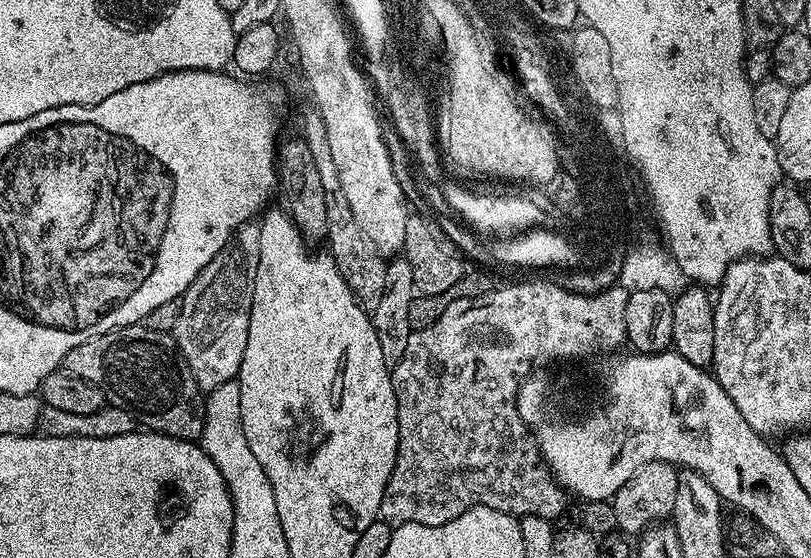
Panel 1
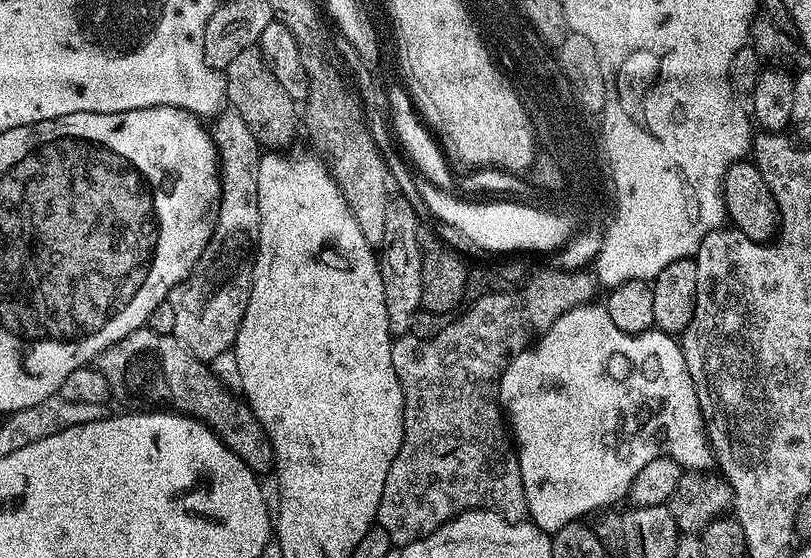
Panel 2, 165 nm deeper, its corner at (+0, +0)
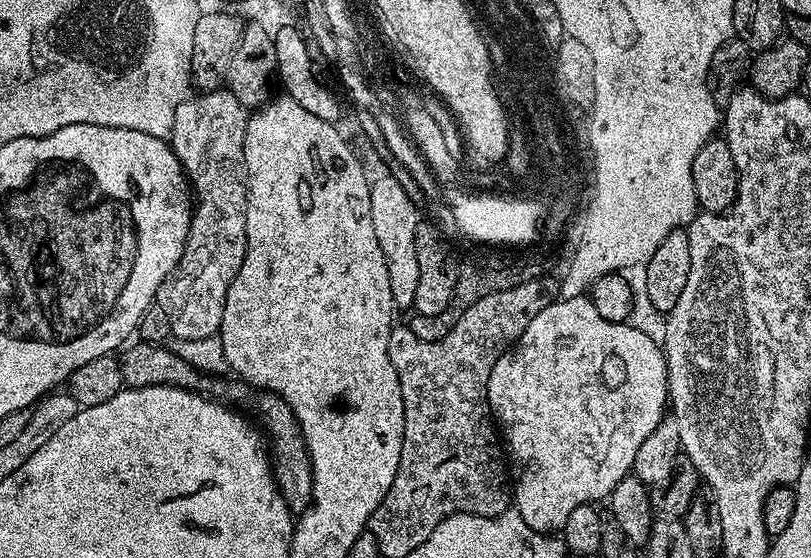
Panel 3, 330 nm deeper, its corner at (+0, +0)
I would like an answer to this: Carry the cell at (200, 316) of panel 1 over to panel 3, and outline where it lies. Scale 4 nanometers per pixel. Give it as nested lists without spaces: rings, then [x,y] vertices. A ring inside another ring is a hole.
[[[221,86],[213,92],[189,95],[174,116],[170,143],[194,193],[194,207],[182,258],[156,291],[155,303],[166,310],[172,336],[180,342],[210,340],[219,333],[226,294],[246,258],[248,170],[244,166],[244,139],[249,115],[249,109]]]

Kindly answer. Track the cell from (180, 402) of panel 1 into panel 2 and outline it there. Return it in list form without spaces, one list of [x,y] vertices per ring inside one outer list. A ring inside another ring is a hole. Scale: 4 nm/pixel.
[[[147,326],[140,328],[137,332],[131,332],[130,334],[126,334],[126,338],[122,338],[118,342],[114,342],[110,347],[106,350],[102,350],[100,355],[96,357],[94,361],[94,367],[100,371],[102,374],[102,378],[106,378],[106,386],[110,386],[110,390],[112,391],[112,400],[115,403],[120,403],[124,410],[135,410],[137,412],[154,412],[154,411],[162,411],[162,412],[174,412],[177,416],[189,416],[190,418],[194,418],[195,420],[200,420],[203,424],[206,425],[210,429],[210,431],[216,433],[216,437],[225,444],[231,452],[234,454],[238,454],[238,458],[242,458],[242,462],[246,462],[250,467],[252,467],[252,471],[257,474],[263,474],[263,472],[271,473],[274,468],[274,461],[272,458],[272,447],[270,446],[270,442],[268,441],[268,436],[262,430],[262,426],[259,422],[254,418],[254,414],[251,410],[248,409],[247,403],[235,391],[231,392],[231,387],[222,386],[221,380],[216,377],[215,371],[205,361],[199,360],[194,354],[190,354],[190,350],[186,350],[186,346],[182,346],[176,341],[175,336],[159,336],[158,334],[154,334],[151,332]]]

